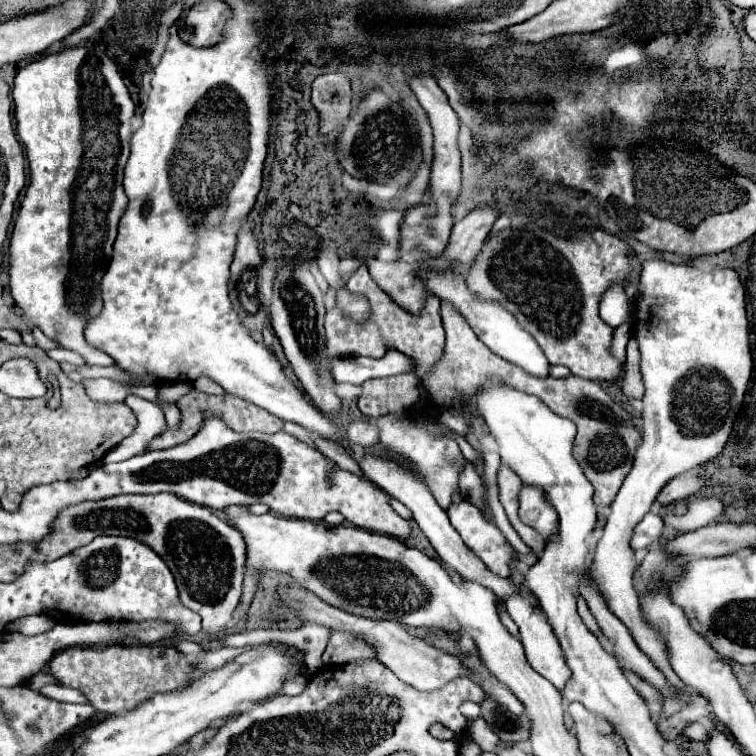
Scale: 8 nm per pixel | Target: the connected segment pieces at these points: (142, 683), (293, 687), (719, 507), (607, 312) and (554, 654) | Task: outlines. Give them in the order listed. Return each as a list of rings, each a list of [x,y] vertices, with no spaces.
[[[111,645],[111,649],[67,649],[67,653],[57,653],[55,661],[51,661],[51,675],[65,687],[79,689],[83,695],[87,695],[89,703],[101,711],[101,713],[125,713],[127,709],[135,709],[139,701],[145,701],[147,697],[153,697],[161,691],[179,689],[183,681],[191,681],[193,667],[187,663],[187,659],[173,647],[157,647],[157,645]]]
[[[299,675],[293,679],[288,679],[285,681],[280,693],[295,696],[301,694],[308,683],[308,678],[303,675]]]
[[[705,497],[705,499],[697,499],[693,503],[689,503],[687,513],[681,517],[673,514],[667,514],[663,518],[666,526],[677,527],[679,531],[691,531],[703,525],[709,525],[713,521],[717,521],[717,517],[723,513],[723,503],[715,497]]]
[[[613,285],[601,299],[601,317],[611,327],[619,327],[627,321],[631,309],[625,291],[619,285]]]
[[[511,567],[511,583],[517,587],[517,593],[513,597],[509,597],[505,601],[505,607],[507,612],[511,615],[511,619],[517,623],[519,627],[519,635],[521,635],[521,643],[525,647],[525,655],[527,655],[527,661],[531,663],[531,667],[535,671],[539,671],[547,681],[551,681],[559,691],[563,691],[571,671],[569,667],[565,665],[565,657],[563,657],[563,651],[561,651],[561,645],[551,629],[551,625],[547,623],[547,619],[543,617],[543,611],[539,609],[539,601],[535,599],[533,591],[525,585],[525,579],[523,579],[523,571],[519,567]]]

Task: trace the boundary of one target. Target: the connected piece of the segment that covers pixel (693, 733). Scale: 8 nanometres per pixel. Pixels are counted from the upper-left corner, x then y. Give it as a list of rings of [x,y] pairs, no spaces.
[[[687,723],[683,729],[683,735],[689,739],[697,739],[697,741],[705,741],[707,737],[707,727],[701,723]]]

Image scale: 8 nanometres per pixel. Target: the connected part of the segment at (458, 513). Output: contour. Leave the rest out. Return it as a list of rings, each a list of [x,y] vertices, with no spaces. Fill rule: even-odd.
[[[459,490],[455,493],[453,494],[453,503],[446,511],[451,524],[460,534],[465,545],[483,561],[491,573],[495,573],[499,577],[509,577],[509,565],[517,563],[513,547],[505,541],[505,537],[501,535],[501,531],[493,523],[485,521],[485,517],[481,515],[479,509],[475,509],[469,501],[463,499]],[[455,493],[459,493],[459,497],[455,497]],[[479,521],[483,521],[483,523],[479,523]]]

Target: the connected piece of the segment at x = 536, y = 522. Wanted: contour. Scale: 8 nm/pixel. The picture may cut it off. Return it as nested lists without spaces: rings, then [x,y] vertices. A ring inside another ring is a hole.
[[[523,483],[523,489],[519,491],[519,517],[545,541],[555,537],[555,533],[559,531],[559,519],[555,509],[551,509],[551,503],[547,501],[547,495],[539,487],[527,483]]]

